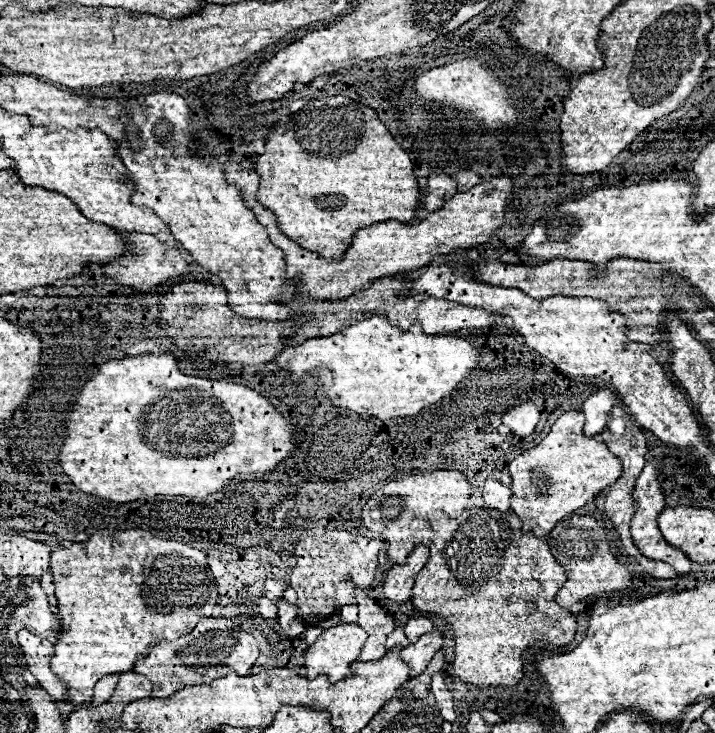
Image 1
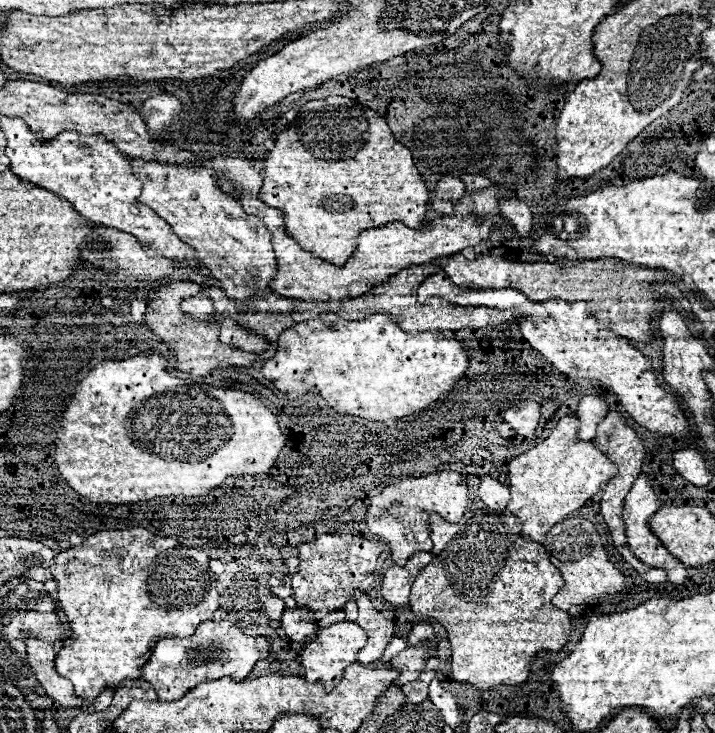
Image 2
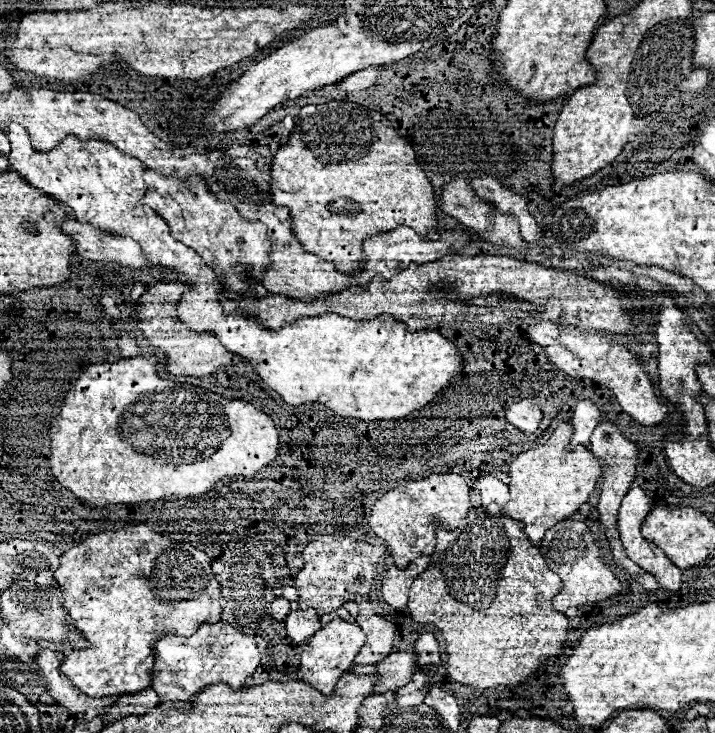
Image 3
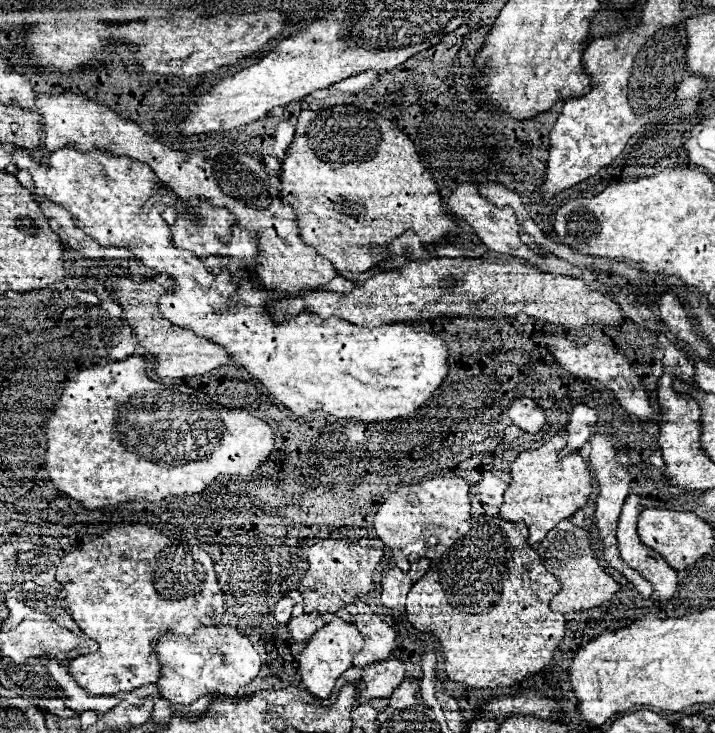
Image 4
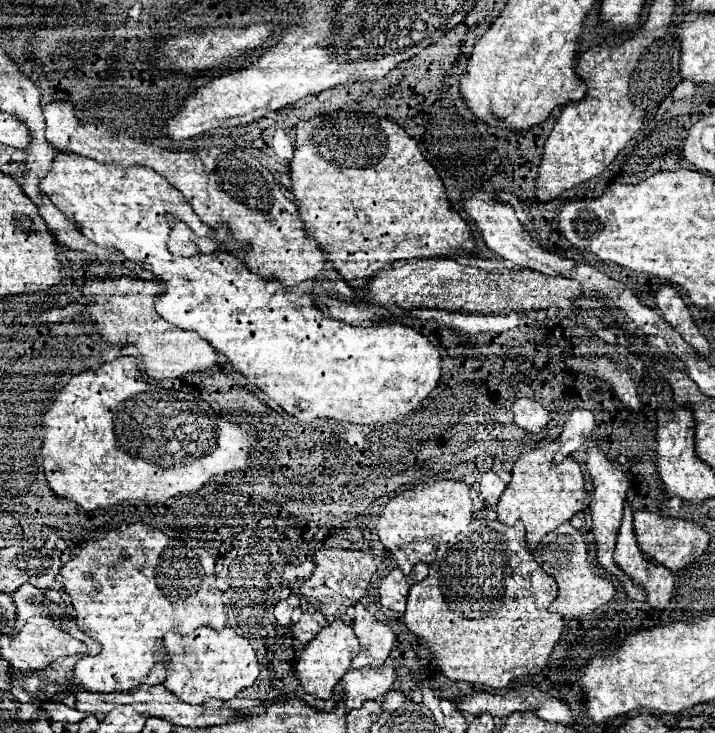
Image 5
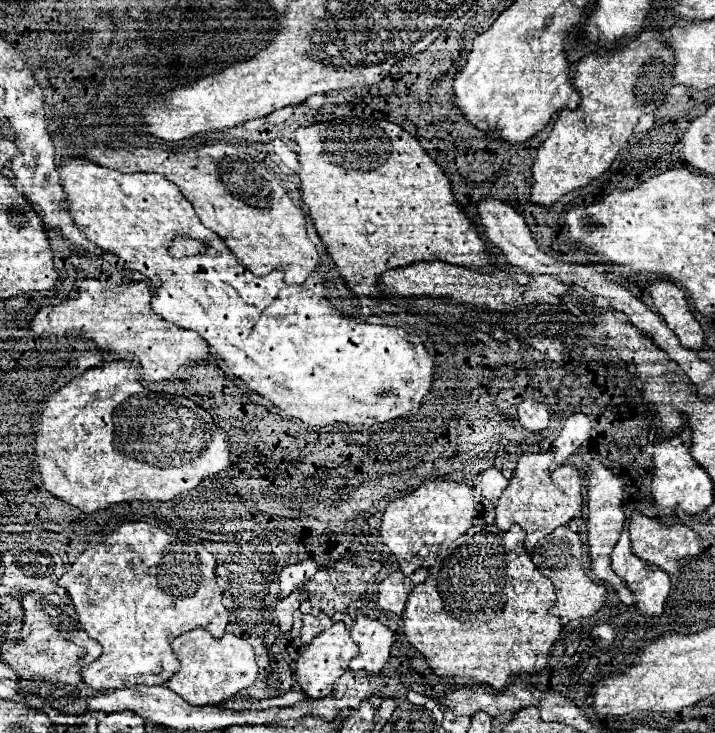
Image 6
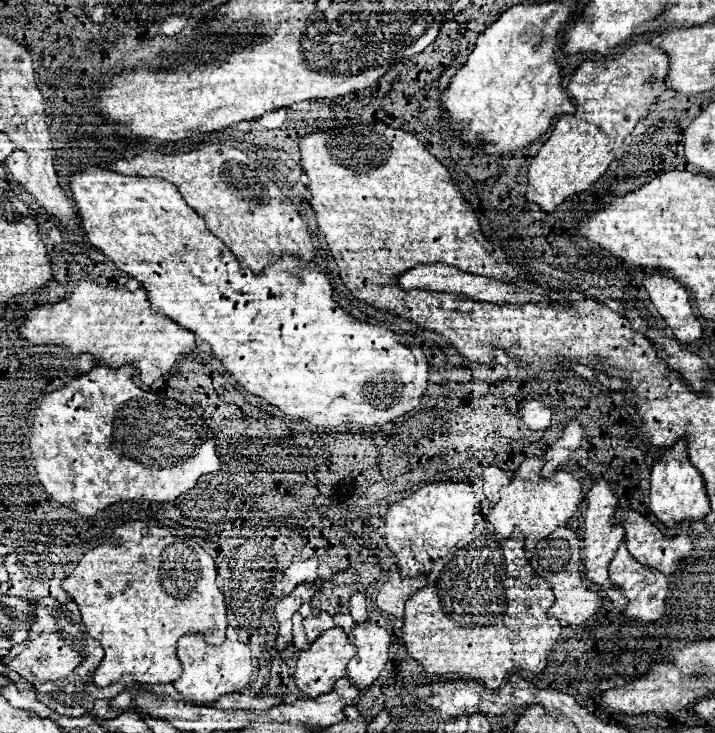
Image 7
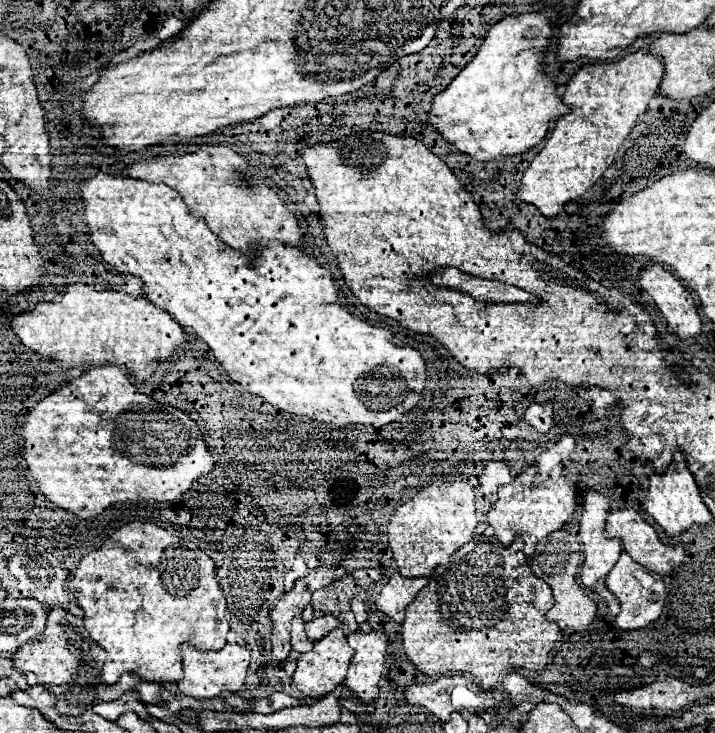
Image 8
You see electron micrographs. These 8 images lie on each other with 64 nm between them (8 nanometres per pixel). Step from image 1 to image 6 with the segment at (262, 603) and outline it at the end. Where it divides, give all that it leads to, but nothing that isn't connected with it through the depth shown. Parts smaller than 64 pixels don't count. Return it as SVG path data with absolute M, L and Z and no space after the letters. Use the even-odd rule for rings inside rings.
M298 590L298 592L292 592L290 596L282 598L274 606L272 614L274 614L274 618L277 618L282 632L290 632L290 628L292 628L292 612L296 612L300 608L300 602L304 602L306 598L308 598L306 592L304 590Z

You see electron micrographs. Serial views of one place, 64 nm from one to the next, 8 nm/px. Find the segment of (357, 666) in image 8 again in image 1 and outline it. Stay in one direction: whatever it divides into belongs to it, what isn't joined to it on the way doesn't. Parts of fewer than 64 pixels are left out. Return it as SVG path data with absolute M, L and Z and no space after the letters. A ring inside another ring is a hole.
M356 588L356 606L360 608L358 624L368 634L368 642L362 648L360 660L380 660L386 654L386 638L394 630L394 618L392 614L384 612L382 606L370 598L366 590L360 588Z

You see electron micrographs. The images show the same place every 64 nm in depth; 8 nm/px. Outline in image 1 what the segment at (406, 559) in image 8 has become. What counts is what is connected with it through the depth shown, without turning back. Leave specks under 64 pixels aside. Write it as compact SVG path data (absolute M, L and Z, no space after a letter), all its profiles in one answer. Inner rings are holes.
M434 470L426 474L414 474L406 476L402 480L390 482L382 488L382 508L386 510L384 514L390 514L392 524L388 524L388 556L396 564L404 564L404 558L412 552L416 544L430 544L434 538L434 530L430 526L428 514L430 510L442 510L450 518L458 518L462 510L466 510L470 498L470 484L466 476L458 470Z

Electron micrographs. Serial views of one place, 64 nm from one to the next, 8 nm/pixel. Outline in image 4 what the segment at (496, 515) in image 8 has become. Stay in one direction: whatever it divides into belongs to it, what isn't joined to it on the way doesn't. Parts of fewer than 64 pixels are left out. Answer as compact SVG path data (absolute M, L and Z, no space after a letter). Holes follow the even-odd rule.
M560 430L548 444L540 448L536 446L534 450L524 450L512 464L512 482L504 494L500 518L508 522L524 522L528 526L530 544L538 544L560 520L570 518L578 508L582 508L594 490L594 470L590 470L590 464L580 452L574 450L566 458L558 458L560 450L566 446L566 438L566 430Z

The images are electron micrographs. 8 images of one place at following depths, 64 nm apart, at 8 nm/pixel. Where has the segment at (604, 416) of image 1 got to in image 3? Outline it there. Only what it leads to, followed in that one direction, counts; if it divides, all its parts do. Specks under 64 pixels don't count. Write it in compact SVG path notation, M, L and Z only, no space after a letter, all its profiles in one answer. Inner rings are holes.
M582 400L576 404L574 408L574 416L570 418L572 426L574 426L574 434L572 434L572 446L578 444L588 444L592 430L596 428L596 424L600 424L602 420L602 412L598 410L598 406L590 400Z

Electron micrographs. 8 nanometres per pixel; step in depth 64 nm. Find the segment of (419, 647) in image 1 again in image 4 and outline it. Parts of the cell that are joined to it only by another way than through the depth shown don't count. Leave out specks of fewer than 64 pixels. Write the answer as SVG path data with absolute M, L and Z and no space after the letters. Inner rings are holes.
M388 658L386 662L376 662L376 664L370 664L364 668L364 674L360 678L360 682L364 682L364 690L360 692L358 696L358 704L364 704L368 702L370 698L386 698L390 696L406 678L406 662L402 658Z

